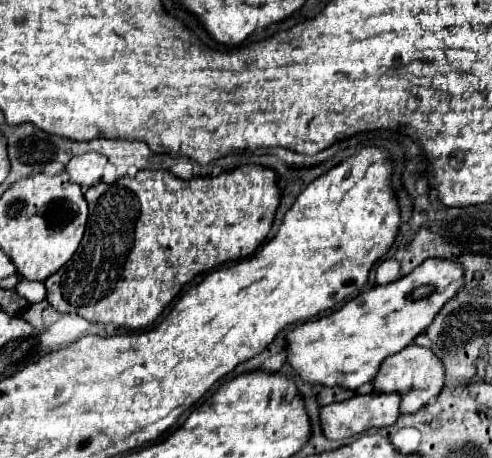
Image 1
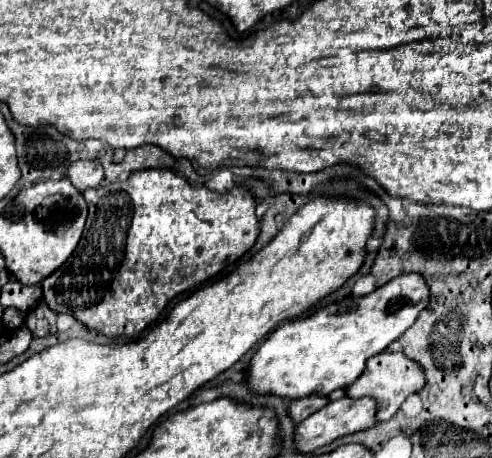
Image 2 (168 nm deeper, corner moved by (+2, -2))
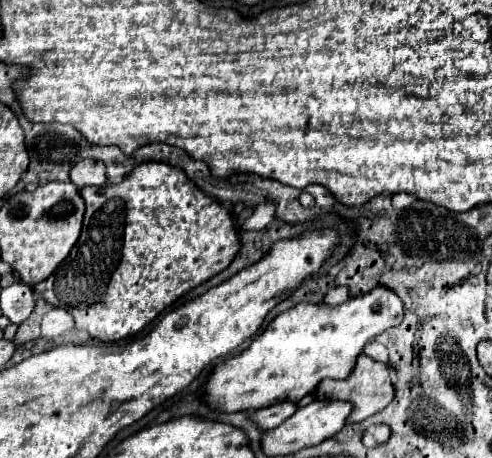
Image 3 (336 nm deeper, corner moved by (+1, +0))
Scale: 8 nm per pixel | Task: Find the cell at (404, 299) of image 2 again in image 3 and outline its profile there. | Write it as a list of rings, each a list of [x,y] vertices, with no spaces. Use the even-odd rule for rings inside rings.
[[[383,285],[341,305],[299,303],[277,315],[239,357],[217,365],[205,385],[205,401],[219,411],[255,411],[281,401],[301,401],[323,379],[345,379],[363,347],[379,333],[401,325],[403,301]]]

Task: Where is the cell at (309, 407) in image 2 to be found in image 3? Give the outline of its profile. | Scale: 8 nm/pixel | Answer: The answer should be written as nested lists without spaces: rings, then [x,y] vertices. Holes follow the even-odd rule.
[[[287,401],[287,403],[281,403],[281,405],[271,405],[271,407],[255,411],[253,413],[253,421],[261,429],[273,429],[273,427],[281,425],[283,421],[287,421],[295,411],[297,411],[297,405]]]

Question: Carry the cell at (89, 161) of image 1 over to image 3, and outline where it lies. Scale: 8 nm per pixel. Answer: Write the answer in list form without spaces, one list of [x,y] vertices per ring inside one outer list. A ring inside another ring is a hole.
[[[83,159],[71,167],[71,181],[81,189],[87,185],[105,185],[105,163],[95,159]]]

